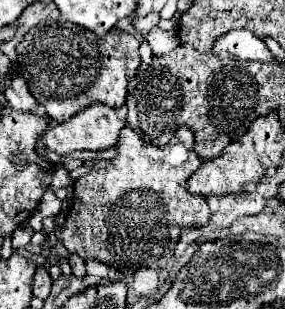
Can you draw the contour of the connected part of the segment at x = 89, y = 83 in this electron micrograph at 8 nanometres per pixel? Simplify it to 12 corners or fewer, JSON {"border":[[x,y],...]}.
{"border":[[48,18],[16,72],[62,124],[124,104],[138,40]]}

